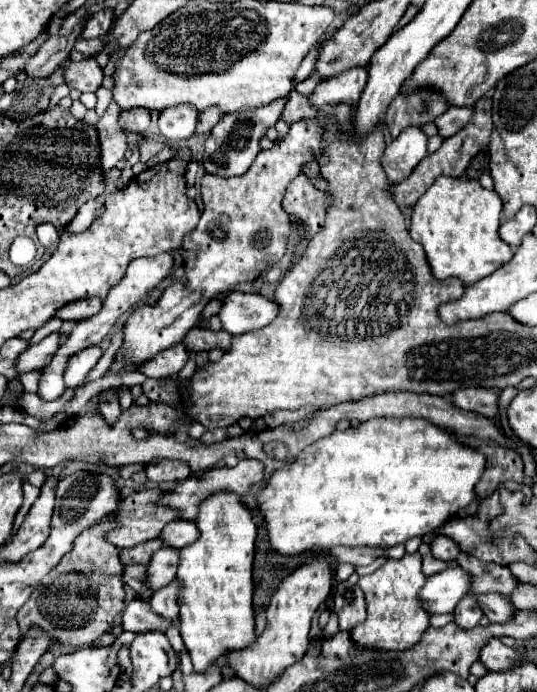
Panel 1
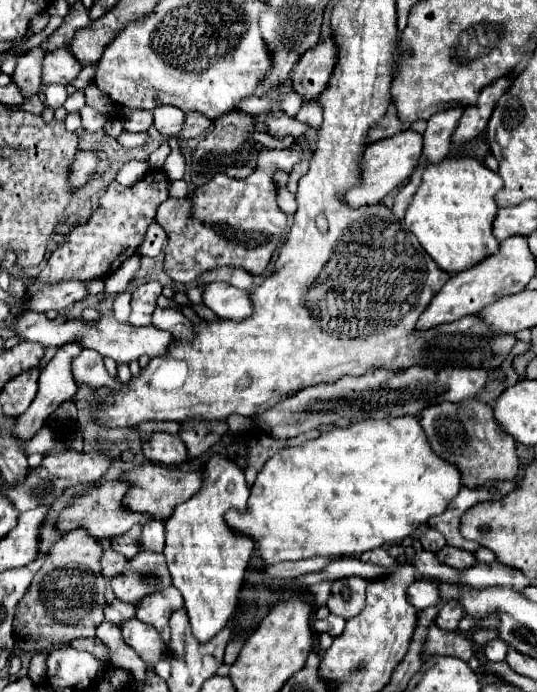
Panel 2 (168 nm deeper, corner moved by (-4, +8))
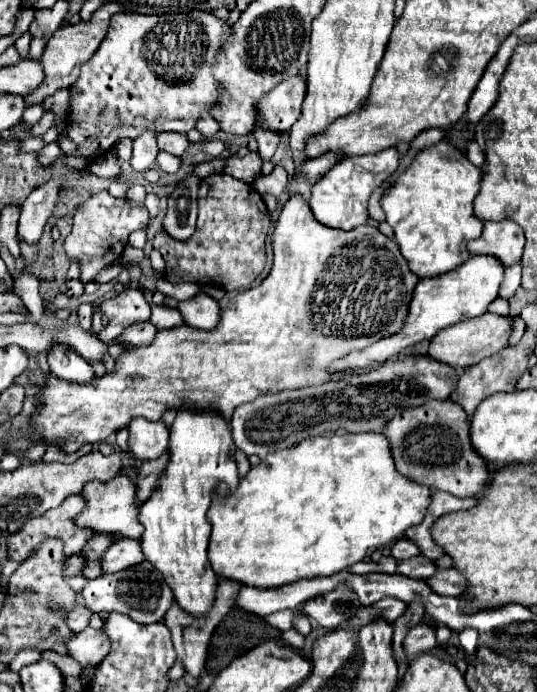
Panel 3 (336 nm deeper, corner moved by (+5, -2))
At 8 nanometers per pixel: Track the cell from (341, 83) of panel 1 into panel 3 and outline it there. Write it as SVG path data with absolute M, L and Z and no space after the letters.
M255 129L255 139L257 139L258 152L261 155L263 161L269 161L277 149L277 145L281 143L283 135L273 135L271 131L261 131L261 129Z

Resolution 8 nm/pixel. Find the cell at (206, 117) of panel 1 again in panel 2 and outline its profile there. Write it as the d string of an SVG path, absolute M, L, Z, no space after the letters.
M190 111L190 113L186 113L186 129L182 131L182 137L184 139L200 137L200 135L204 135L210 129L210 125L212 125L212 121L206 115Z

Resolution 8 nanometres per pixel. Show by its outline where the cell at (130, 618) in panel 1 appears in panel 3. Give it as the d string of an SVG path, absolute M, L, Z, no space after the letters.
M75 601L75 605L73 605L71 611L67 613L67 627L73 629L73 631L81 631L81 629L89 623L91 615L93 615L93 613L91 613L91 611L85 611L85 605L83 605L83 603Z

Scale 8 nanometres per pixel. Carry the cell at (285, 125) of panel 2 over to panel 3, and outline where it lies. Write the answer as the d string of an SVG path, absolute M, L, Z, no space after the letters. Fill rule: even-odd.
M241 147L235 155L231 155L229 159L225 159L225 167L223 171L243 183L253 183L253 179L261 173L261 157L259 153L251 153L247 147ZM239 155L239 159L237 159Z

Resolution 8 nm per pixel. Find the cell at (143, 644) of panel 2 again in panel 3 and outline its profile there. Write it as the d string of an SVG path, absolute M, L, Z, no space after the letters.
M85 627L79 633L73 633L67 641L67 655L73 657L83 669L101 663L101 659L109 653L109 639L105 633L93 627Z

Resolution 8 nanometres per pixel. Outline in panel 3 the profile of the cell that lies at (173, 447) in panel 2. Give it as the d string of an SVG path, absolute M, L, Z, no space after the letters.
M133 417L129 423L129 447L137 459L157 459L167 451L169 429L165 423Z

